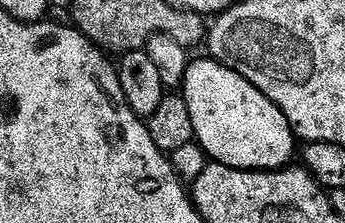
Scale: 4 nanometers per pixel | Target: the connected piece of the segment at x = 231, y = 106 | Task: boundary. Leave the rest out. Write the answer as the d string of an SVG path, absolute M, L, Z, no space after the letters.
M194 58L190 62L183 94L187 110L191 112L193 138L200 143L206 156L212 162L240 171L280 171L290 166L299 143L285 114L259 93L251 81L215 58L204 58Z

